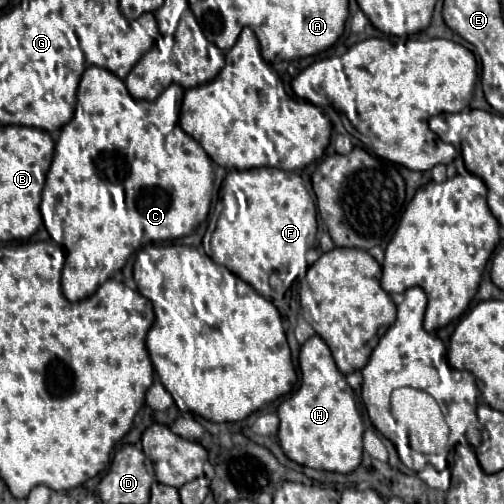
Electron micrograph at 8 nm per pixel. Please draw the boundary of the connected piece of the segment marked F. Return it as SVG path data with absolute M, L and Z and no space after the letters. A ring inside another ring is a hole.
M274 167L232 170L222 188L213 210L216 218L210 220L202 240L206 255L211 258L212 238L214 263L230 269L262 297L282 299L290 283L306 273L306 253L316 239L316 205L302 177Z

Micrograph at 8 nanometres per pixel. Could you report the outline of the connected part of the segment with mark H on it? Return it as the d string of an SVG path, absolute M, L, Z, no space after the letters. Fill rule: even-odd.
M318 335L310 337L302 345L298 362L302 371L302 385L278 407L280 447L288 459L304 467L350 473L362 461L364 433L364 425L354 401L354 391L346 383L346 377L338 371L328 345Z

